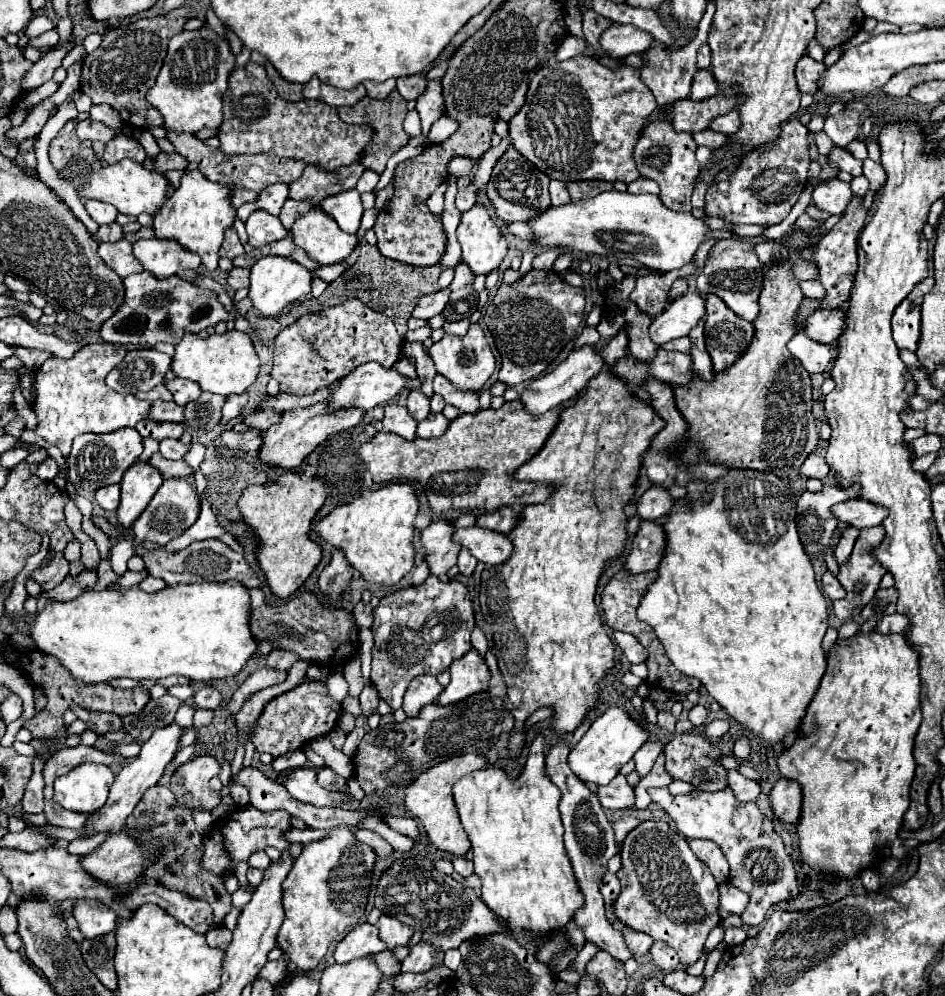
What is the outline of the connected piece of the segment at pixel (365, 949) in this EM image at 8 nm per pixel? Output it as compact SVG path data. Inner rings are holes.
M362 923L356 929L352 929L338 943L338 947L334 951L334 959L336 959L336 963L348 963L358 957L376 955L384 949L386 949L386 945L378 937L378 927L374 927L370 923Z

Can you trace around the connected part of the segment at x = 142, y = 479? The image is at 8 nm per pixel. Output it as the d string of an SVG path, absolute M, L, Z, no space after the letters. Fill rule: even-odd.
M138 461L132 469L126 469L122 477L122 501L118 507L118 523L122 527L130 527L144 507L150 503L158 487L162 485L164 477L158 469L152 469L146 461Z

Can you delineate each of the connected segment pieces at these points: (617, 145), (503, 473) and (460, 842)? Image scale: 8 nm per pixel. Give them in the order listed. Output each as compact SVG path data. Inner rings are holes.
M576 55L568 61L558 61L554 65L546 65L542 69L538 69L528 85L528 93L526 93L526 103L522 105L522 109L510 119L508 127L510 127L510 137L512 137L512 145L518 149L520 155L524 155L528 161L532 161L542 173L546 173L550 179L558 179L558 181L624 181L624 183L632 183L640 177L636 163L632 161L632 149L644 129L646 119L650 117L650 113L656 109L656 101L652 97L652 91L644 85L644 81L640 79L640 69L636 67L628 67L628 65L620 65L618 69L608 69L604 65L598 63L596 57L592 55Z
M520 399L518 401L510 401L504 403L500 409L486 409L486 411L478 411L474 415L462 413L460 417L456 417L448 431L442 437L434 437L434 439L414 439L408 441L404 437L398 437L394 433L378 433L370 443L362 445L360 449L360 457L364 463L372 463L372 479L374 483L388 483L388 481L418 481L430 501L430 507L434 511L434 515L446 515L450 509L460 511L460 509L480 509L486 513L492 513L500 507L524 507L524 505L534 505L534 503L544 503L552 493L554 493L554 485L544 485L544 483L524 483L514 479L514 473L520 465L524 465L526 461L530 461L540 447L546 443L546 439L550 437L550 433L556 429L558 417L560 413L568 407L574 405L576 399L566 401L562 405L556 405L554 409L550 409L544 415L532 415L528 413Z
M468 753L468 755L452 757L448 761L442 761L442 763L434 765L434 767L430 767L412 785L408 785L408 789L406 789L406 807L424 825L424 829L428 833L428 839L440 851L460 855L460 857L464 857L470 851L470 841L468 841L466 833L464 833L464 829L460 825L458 809L456 809L456 803L454 803L454 797L452 797L452 785L458 779L462 779L464 775L468 775L472 771L478 771L478 769L484 769L488 765L490 765L488 759L484 759L482 755Z

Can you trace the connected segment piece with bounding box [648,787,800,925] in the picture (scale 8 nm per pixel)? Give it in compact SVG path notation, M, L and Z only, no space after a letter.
M666 787L648 789L648 793L652 801L674 819L676 829L686 839L708 839L722 849L730 863L730 883L750 895L750 903L742 913L744 925L760 925L772 905L800 893L796 865L774 831L772 821L758 809L756 803L740 803L730 787L716 793L694 791L676 797L670 795Z

